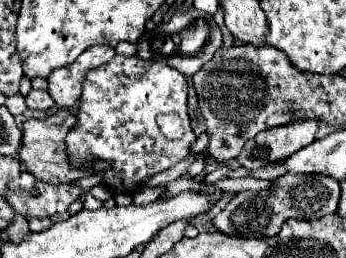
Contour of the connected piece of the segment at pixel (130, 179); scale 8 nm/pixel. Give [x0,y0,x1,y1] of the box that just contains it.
[67,55,195,195]

